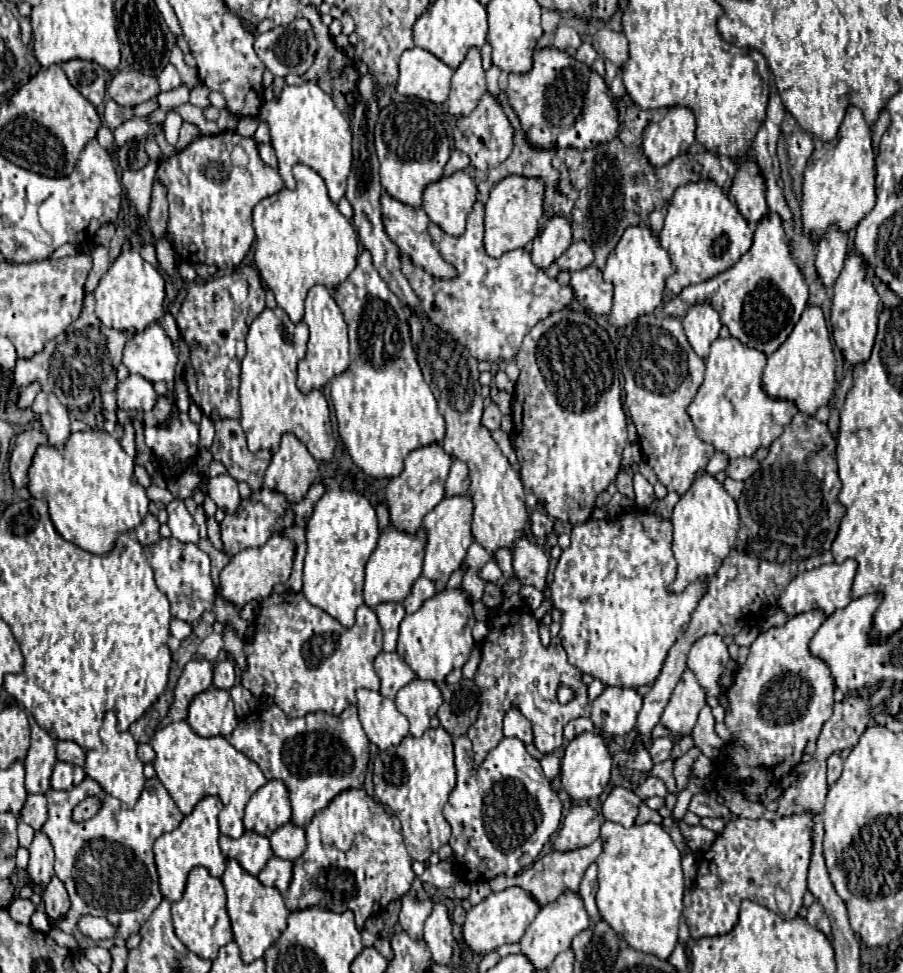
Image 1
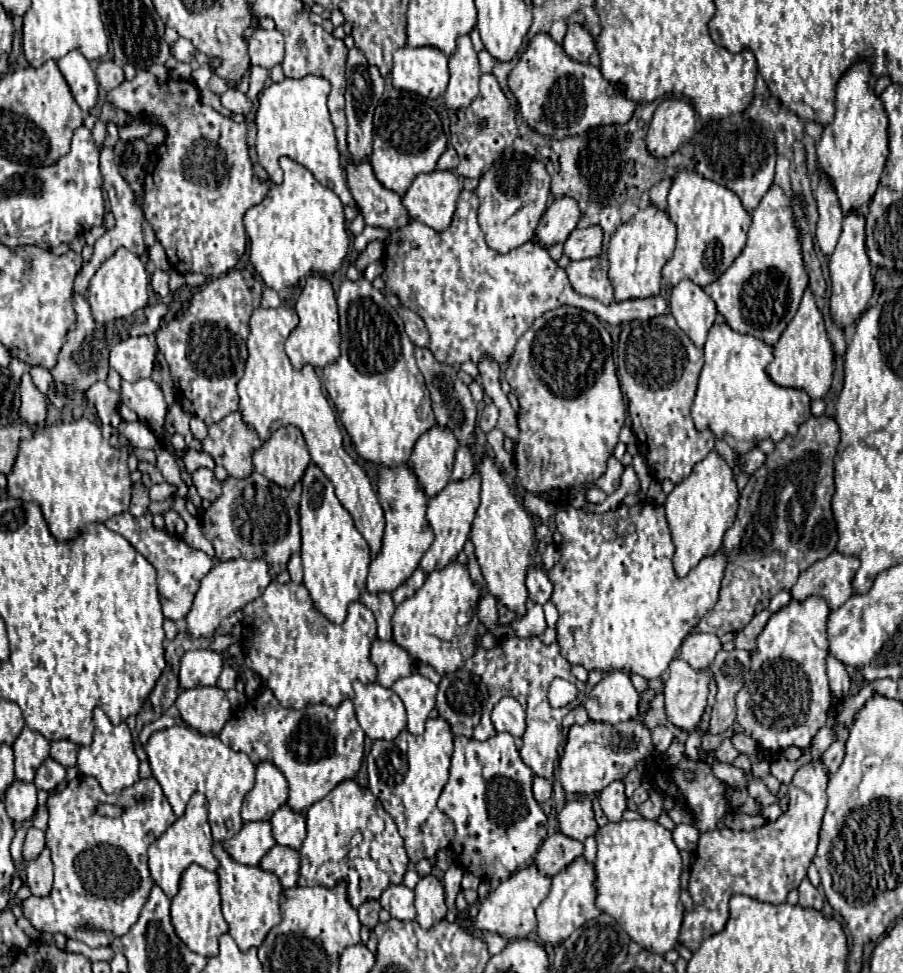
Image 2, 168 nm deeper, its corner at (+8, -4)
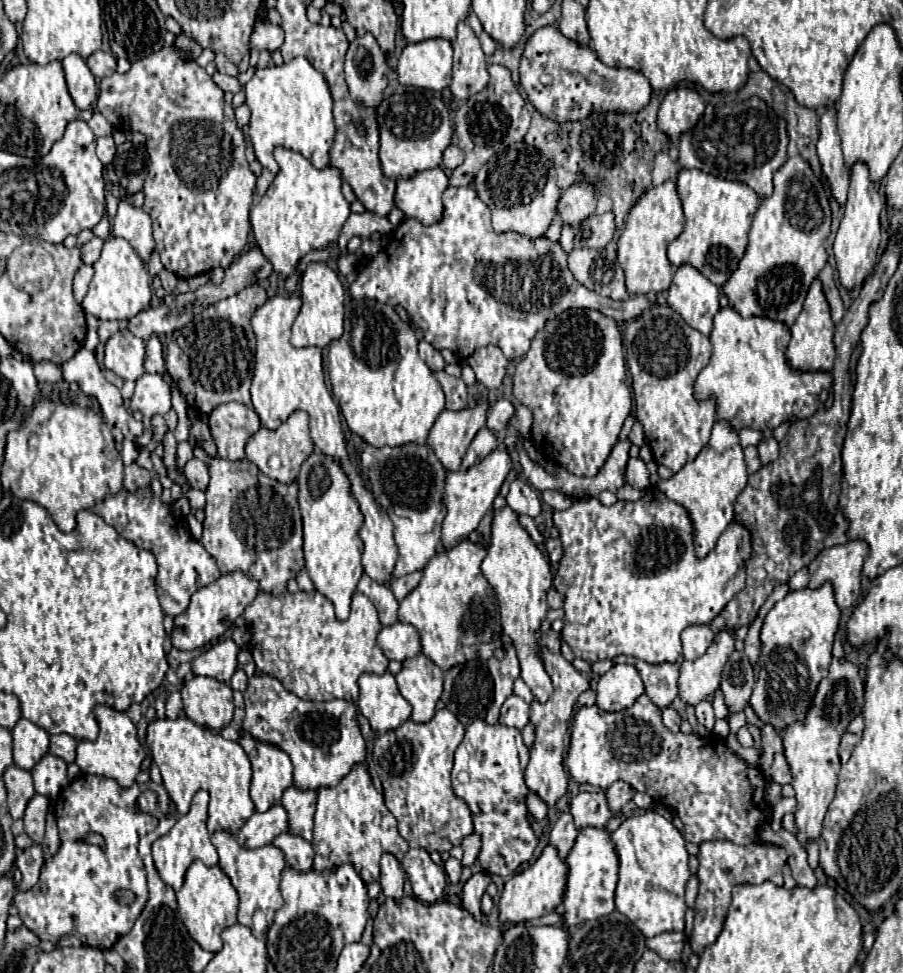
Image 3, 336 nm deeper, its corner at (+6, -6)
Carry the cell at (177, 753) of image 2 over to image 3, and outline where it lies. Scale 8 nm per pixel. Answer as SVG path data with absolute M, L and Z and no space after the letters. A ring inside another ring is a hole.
M186 716L174 720L162 718L148 724L146 742L150 746L152 758L160 768L162 784L166 786L170 798L178 806L178 814L190 810L192 794L198 790L210 792L210 810L208 810L208 830L228 830L235 833L242 824L254 814L254 802L250 798L250 780L252 766L238 742L224 740L220 732L214 732L206 726L194 724Z

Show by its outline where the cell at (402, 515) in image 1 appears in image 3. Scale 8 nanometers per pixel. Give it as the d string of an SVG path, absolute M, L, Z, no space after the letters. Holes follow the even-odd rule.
M478 400L472 406L466 406L458 412L444 410L434 422L428 444L434 448L436 456L444 464L446 470L458 470L462 456L476 436L480 428L486 424L486 412L490 404L486 400Z

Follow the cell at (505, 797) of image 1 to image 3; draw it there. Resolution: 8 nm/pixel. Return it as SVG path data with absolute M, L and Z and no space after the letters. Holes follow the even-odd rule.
M476 720L468 726L454 756L452 786L456 796L472 810L474 832L482 834L482 850L478 856L482 870L502 878L512 876L520 864L528 862L538 846L538 836L530 826L526 808L528 788L524 784L524 770L528 760L530 750L524 746L518 728L486 724L484 720Z

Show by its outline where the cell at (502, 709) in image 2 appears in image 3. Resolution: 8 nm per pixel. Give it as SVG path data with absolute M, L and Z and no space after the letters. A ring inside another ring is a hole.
M516 694L508 696L502 704L500 710L500 722L504 726L514 726L514 728L524 728L528 724L528 714L530 714L530 706Z

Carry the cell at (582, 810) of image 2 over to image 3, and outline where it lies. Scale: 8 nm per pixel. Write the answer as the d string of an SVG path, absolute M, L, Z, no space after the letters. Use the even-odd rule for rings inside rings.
M578 792L570 800L570 814L574 816L574 824L578 828L584 828L584 826L602 828L614 816L614 812L610 812L606 804L604 792L594 792L594 794Z

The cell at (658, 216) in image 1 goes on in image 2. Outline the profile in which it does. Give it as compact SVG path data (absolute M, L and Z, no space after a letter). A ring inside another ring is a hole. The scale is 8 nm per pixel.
M671 179L662 180L651 188L650 203L658 209L664 209L667 204L667 197L671 187Z

